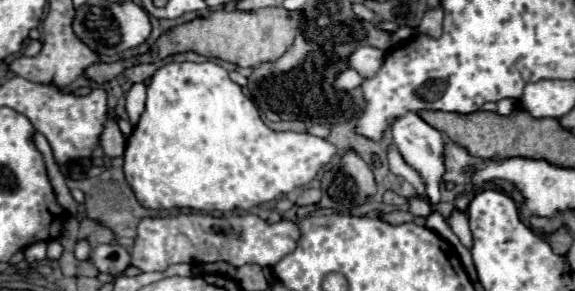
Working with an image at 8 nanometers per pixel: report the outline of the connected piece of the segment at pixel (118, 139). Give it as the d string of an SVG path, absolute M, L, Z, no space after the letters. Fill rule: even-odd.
M108 120L106 122L106 128L104 128L104 134L102 134L102 150L104 150L104 156L114 160L118 156L124 154L124 136L120 134L118 126L116 126L116 120Z

